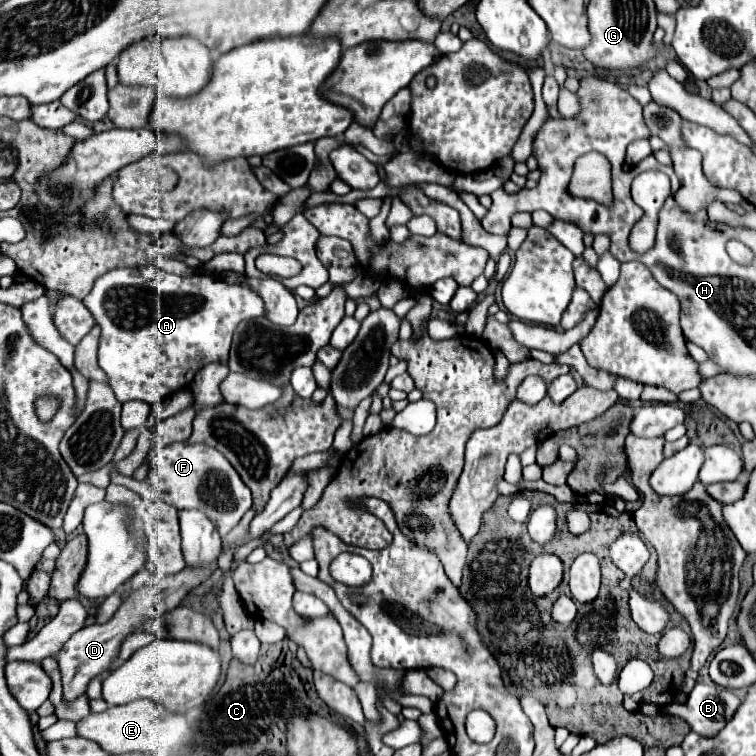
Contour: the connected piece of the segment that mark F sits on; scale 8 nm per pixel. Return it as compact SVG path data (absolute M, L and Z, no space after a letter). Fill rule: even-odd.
M173 442L163 448L153 446L147 454L147 464L147 482L167 504L177 510L201 510L207 518L211 518L221 536L229 534L251 508L251 490L243 484L231 462L207 444Z

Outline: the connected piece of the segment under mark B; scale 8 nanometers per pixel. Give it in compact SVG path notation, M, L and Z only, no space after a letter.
M697 684L685 704L675 702L669 706L669 714L685 720L699 736L713 738L733 718L739 704L739 696L731 690L723 690L715 684Z

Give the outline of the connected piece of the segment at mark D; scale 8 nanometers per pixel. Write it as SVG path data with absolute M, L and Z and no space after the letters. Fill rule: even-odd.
M141 588L137 592L131 592L125 602L119 606L119 610L113 614L111 620L107 620L105 624L93 624L93 626L85 626L83 630L79 630L77 634L71 636L71 640L67 642L67 646L63 646L61 654L57 656L59 668L61 668L61 676L63 676L63 700L69 704L73 700L77 700L79 696L83 696L87 692L87 686L93 678L107 674L113 668L113 662L119 656L121 644L123 640L141 630L143 624L147 620L151 620L151 616L155 614L155 604L153 604L153 596L147 588Z

